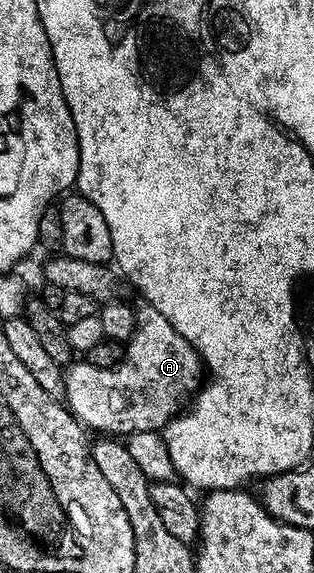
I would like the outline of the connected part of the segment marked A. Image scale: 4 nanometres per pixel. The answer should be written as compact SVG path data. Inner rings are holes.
M142 306L134 308L137 321L135 331L126 341L123 360L116 367L97 369L86 361L75 361L65 371L67 381L65 403L71 414L83 424L84 428L92 432L104 431L101 433L107 437L128 437L142 431L162 432L167 422L180 414L189 397L200 390L205 379L205 364L198 349L189 345L189 341L185 341L185 337L181 337L181 333L177 333L177 329L173 329L173 325L169 325L167 318L157 313L155 307Z

